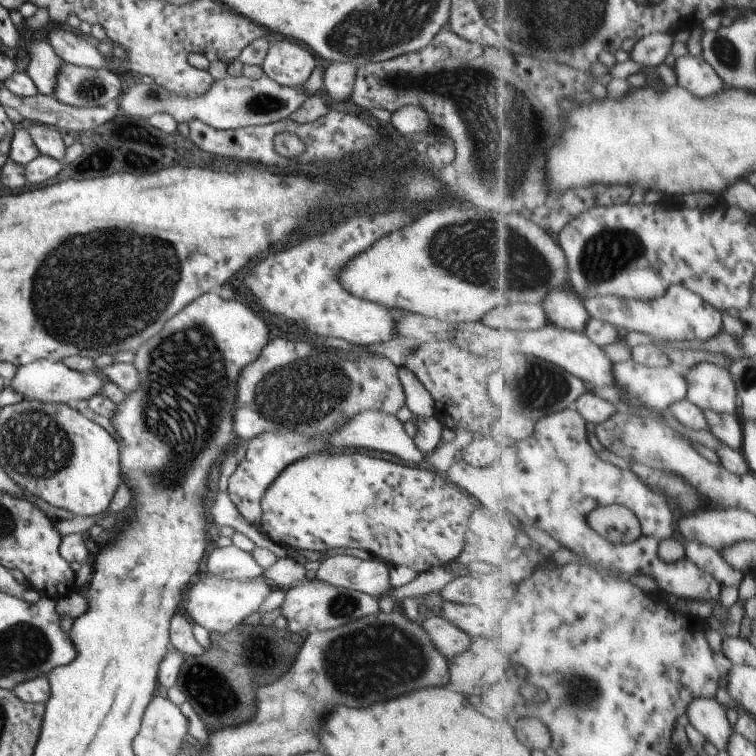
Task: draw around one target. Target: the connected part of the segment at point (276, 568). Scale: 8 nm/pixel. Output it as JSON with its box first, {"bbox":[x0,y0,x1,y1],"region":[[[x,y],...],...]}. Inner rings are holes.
{"bbox":[264,555,305,591],"region":[[[289,555],[278,558],[277,562],[265,571],[264,577],[273,588],[286,591],[303,581],[305,572],[302,560]]]}

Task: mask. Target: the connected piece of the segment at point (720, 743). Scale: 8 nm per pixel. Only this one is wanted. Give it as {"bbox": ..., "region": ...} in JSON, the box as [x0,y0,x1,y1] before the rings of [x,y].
{"bbox":[686,697,734,751],"region":[[[697,697],[689,704],[686,716],[690,724],[718,750],[726,751],[734,732],[727,720],[727,707],[716,697]]]}

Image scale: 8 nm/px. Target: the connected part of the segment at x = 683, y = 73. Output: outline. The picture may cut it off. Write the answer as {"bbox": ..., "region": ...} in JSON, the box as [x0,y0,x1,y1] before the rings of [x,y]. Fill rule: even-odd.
{"bbox":[675,54,723,96],"region":[[[686,54],[676,59],[675,74],[683,88],[699,96],[711,96],[723,90],[723,80],[704,58]]]}

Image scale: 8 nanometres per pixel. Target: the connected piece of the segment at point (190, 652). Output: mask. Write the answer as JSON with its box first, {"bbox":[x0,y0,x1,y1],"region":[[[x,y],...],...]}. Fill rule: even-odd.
{"bbox":[168,610,203,657],"region":[[[179,610],[170,618],[168,626],[169,646],[183,656],[198,657],[203,651],[191,633],[191,620]]]}

